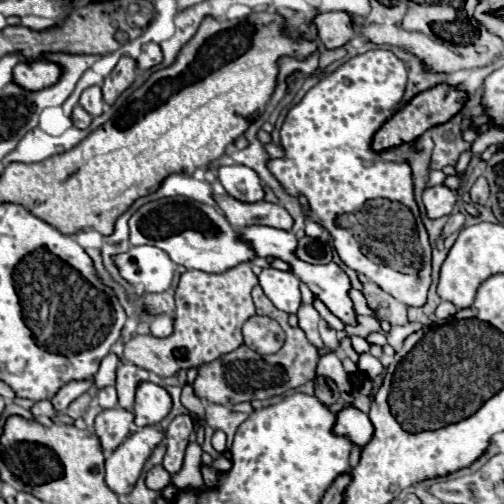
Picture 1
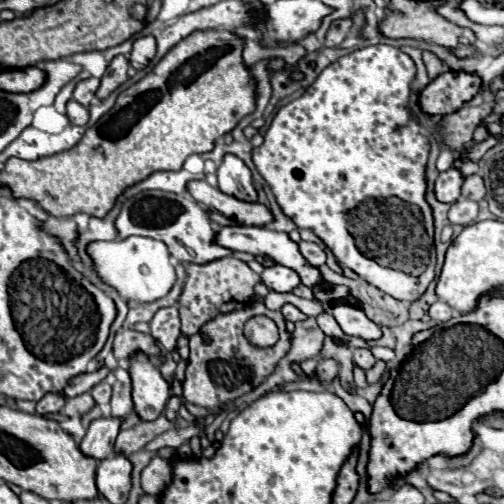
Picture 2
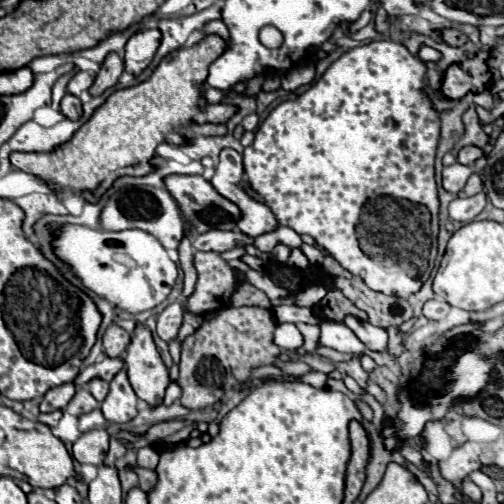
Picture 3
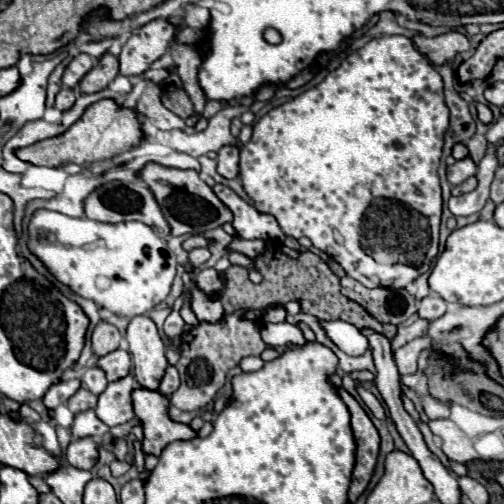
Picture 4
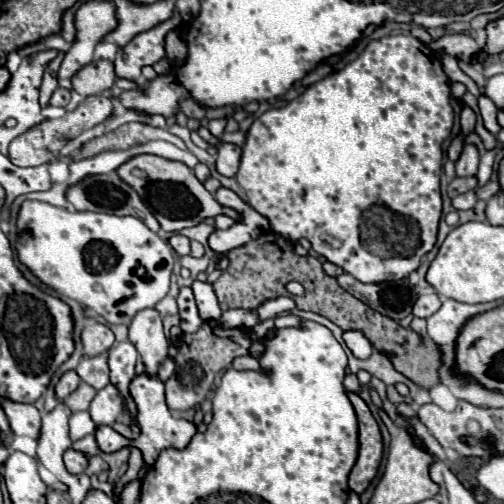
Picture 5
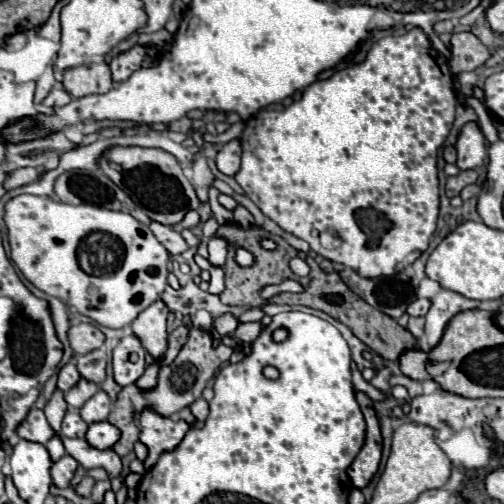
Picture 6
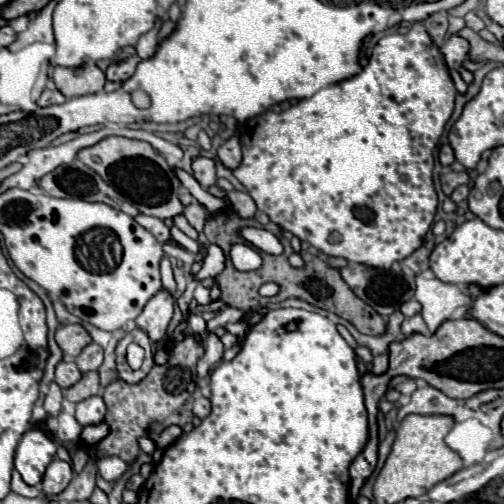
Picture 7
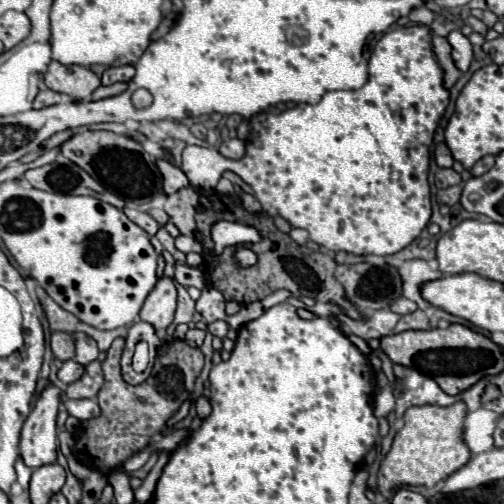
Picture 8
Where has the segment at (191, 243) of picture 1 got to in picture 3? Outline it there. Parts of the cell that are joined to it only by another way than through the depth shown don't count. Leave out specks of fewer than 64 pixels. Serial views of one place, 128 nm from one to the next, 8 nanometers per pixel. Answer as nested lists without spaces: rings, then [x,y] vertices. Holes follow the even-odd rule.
[[[136,186],[136,188],[116,190],[108,196],[106,206],[100,212],[100,228],[112,232],[126,230],[126,228],[140,228],[156,236],[164,248],[178,248],[186,224],[184,220],[180,220],[180,210],[176,208],[176,200],[172,200],[172,196],[164,192],[164,188]]]

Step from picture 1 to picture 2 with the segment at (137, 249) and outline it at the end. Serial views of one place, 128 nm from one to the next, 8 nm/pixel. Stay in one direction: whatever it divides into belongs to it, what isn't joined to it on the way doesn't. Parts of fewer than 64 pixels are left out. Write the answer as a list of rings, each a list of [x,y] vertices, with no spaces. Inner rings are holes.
[[[128,236],[116,240],[94,240],[86,246],[86,252],[92,260],[94,272],[100,280],[118,290],[118,294],[132,302],[154,302],[164,298],[176,282],[174,266],[170,264],[170,252],[164,242],[144,236]]]

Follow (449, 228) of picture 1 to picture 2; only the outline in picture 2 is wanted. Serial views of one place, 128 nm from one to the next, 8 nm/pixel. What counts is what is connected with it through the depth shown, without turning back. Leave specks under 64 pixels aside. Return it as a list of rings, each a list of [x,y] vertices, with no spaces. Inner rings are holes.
[[[456,200],[448,212],[448,218],[452,224],[462,224],[468,226],[476,220],[478,216],[478,204],[472,200]]]

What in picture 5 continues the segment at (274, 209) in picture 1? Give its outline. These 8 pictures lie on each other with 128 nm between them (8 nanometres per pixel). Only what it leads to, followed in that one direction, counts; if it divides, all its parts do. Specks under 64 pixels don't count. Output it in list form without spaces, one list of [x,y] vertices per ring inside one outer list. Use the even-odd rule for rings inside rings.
[[[138,154],[130,158],[128,162],[124,162],[116,172],[128,186],[132,186],[140,194],[140,198],[146,202],[146,206],[152,210],[154,218],[160,222],[162,230],[166,232],[176,232],[188,226],[196,226],[206,216],[226,214],[226,216],[232,216],[234,220],[238,218],[238,212],[232,208],[220,206],[212,198],[212,194],[206,192],[206,188],[198,182],[194,172],[182,162],[166,160],[154,154]]]

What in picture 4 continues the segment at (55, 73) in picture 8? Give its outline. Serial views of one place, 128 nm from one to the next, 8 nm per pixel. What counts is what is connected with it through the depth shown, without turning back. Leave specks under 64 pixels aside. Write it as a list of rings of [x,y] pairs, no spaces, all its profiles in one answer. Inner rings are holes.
[[[104,54],[100,58],[100,62],[80,80],[80,90],[86,94],[92,92],[100,92],[104,90],[114,78],[118,76],[118,58],[114,58],[112,54]]]

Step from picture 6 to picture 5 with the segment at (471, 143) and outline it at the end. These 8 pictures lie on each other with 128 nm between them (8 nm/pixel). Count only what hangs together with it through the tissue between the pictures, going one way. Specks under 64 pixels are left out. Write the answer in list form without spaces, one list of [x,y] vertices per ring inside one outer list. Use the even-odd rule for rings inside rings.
[[[464,144],[464,150],[456,162],[456,176],[474,176],[478,170],[480,154],[474,144]]]

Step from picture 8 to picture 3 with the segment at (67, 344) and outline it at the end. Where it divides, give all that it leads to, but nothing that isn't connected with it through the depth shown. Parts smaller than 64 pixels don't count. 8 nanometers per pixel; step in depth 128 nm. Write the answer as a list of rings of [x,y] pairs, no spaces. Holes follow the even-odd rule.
[[[110,324],[102,336],[102,344],[104,344],[104,352],[106,356],[110,358],[116,358],[116,356],[122,356],[126,346],[130,342],[130,336],[124,328],[116,326],[116,324]]]

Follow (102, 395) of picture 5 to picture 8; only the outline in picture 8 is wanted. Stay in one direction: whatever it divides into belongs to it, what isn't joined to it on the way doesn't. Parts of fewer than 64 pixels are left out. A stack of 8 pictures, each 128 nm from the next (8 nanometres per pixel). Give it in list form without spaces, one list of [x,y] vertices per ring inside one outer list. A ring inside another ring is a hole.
[[[88,398],[88,400],[66,400],[64,406],[66,406],[68,414],[72,414],[78,420],[90,420],[90,418],[100,416],[100,406],[96,404],[94,398]]]

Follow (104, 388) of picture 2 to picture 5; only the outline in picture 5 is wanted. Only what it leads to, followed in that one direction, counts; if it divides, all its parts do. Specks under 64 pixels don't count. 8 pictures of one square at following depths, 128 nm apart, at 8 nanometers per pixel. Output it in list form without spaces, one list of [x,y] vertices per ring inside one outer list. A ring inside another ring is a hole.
[[[98,354],[92,358],[82,358],[80,364],[76,366],[76,374],[90,386],[94,386],[96,390],[104,388],[110,380],[108,380],[108,362],[106,362],[106,354]]]

